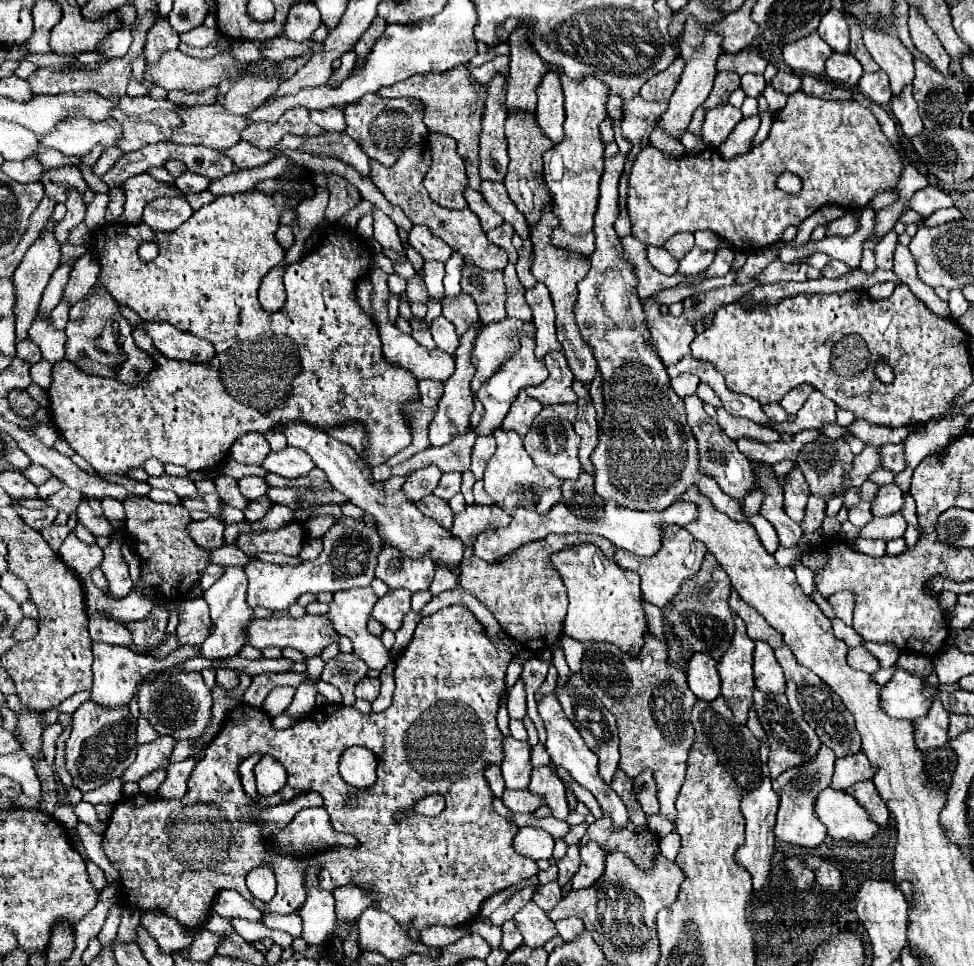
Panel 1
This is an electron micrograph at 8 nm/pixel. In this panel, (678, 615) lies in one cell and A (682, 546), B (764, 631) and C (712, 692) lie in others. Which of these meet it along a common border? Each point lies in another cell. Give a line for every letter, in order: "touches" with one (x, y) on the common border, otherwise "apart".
A: touches (685, 580)
B: touches (728, 601)
C: touches (706, 653)

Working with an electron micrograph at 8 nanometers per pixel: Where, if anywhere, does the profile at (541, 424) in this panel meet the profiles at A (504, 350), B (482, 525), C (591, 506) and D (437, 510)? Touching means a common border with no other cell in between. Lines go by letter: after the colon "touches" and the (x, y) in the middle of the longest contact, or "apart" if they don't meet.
A: apart
B: apart
C: touches (572, 479)
D: apart

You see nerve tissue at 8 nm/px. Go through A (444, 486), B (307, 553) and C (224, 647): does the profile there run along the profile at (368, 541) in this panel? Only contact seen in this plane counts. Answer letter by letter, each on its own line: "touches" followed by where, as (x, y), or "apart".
A: apart
B: touches (319, 554)
C: touches (247, 590)

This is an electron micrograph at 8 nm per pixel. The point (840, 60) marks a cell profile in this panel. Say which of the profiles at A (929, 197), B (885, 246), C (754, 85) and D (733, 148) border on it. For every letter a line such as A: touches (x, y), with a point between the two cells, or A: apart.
A: apart
B: apart
C: apart
D: apart

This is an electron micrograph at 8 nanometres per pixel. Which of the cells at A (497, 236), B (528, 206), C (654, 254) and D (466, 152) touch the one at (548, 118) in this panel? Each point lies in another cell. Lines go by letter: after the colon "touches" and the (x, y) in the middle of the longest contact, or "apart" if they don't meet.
A: apart
B: touches (541, 130)
C: apart
D: apart

